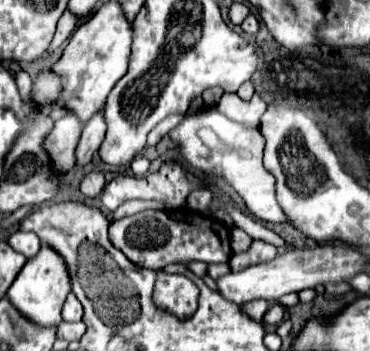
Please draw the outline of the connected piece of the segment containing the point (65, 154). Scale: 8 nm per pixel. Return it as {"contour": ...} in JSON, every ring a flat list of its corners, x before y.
{"contour":[[65,114,47,134,45,150,49,150,49,158,53,158,53,166,57,166,57,170,69,172,75,166,75,148,81,130,81,122,73,114]]}

